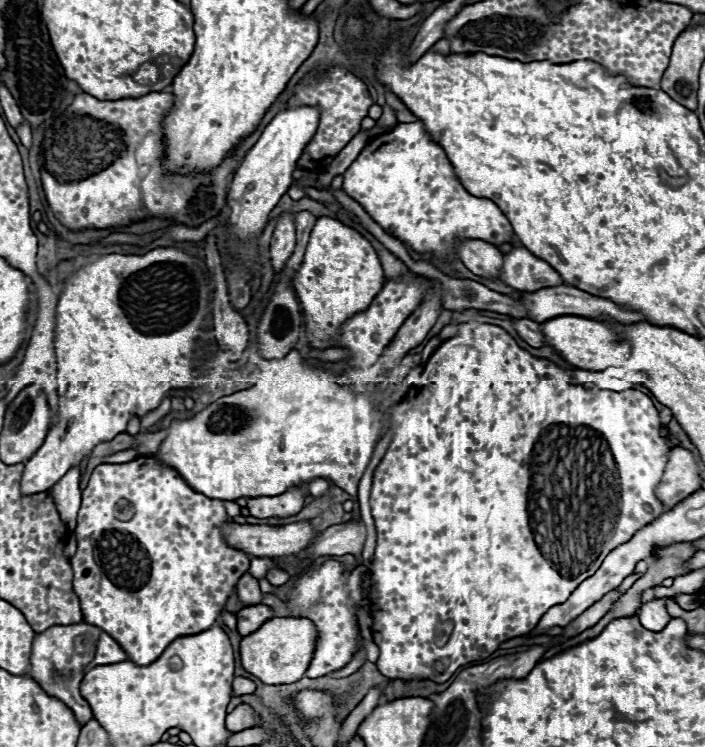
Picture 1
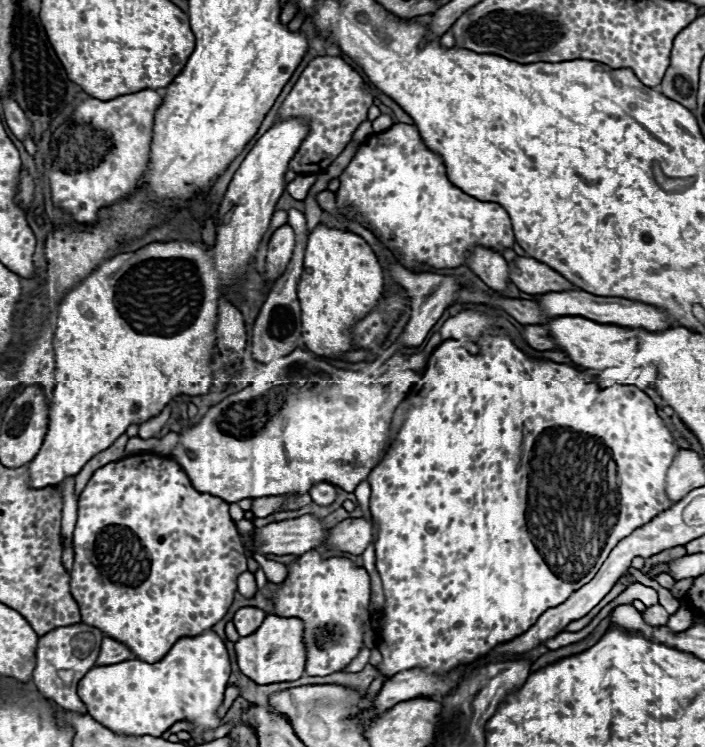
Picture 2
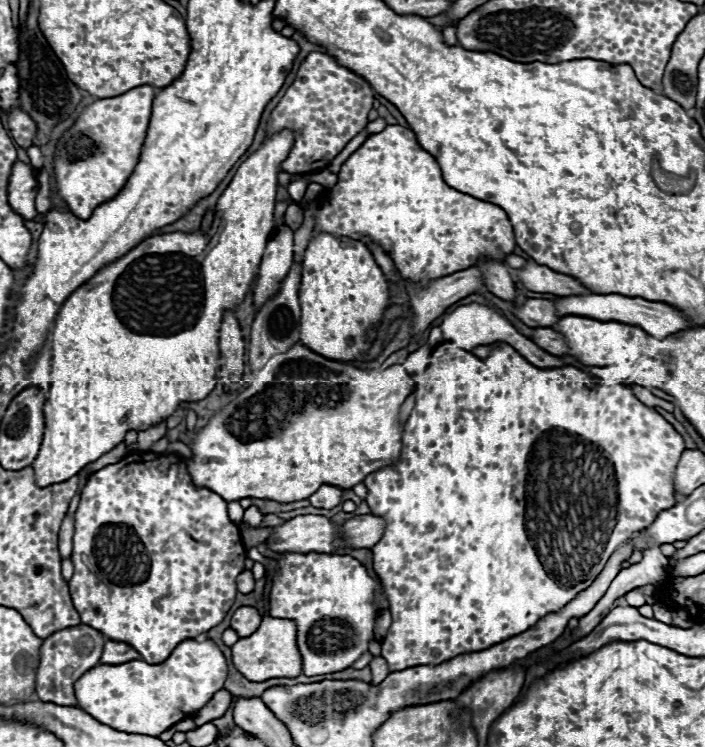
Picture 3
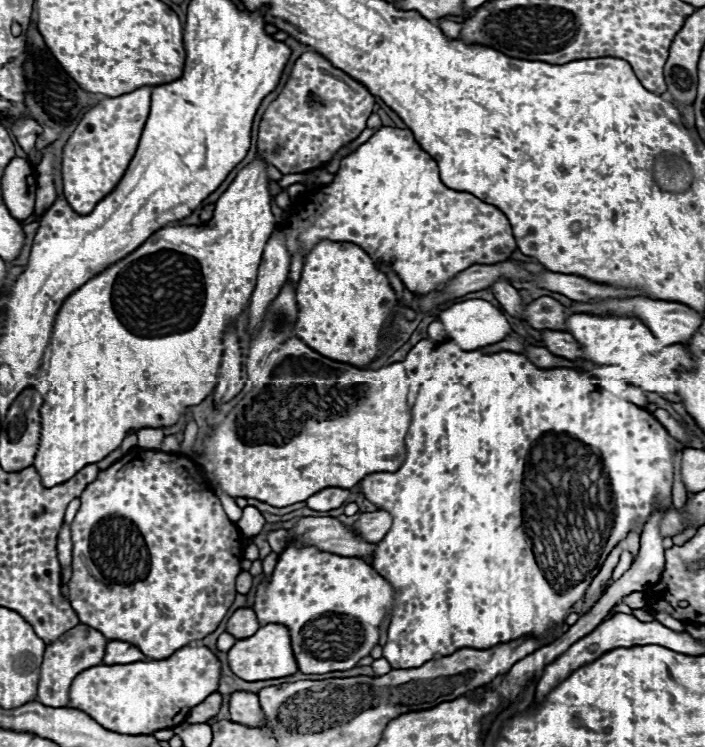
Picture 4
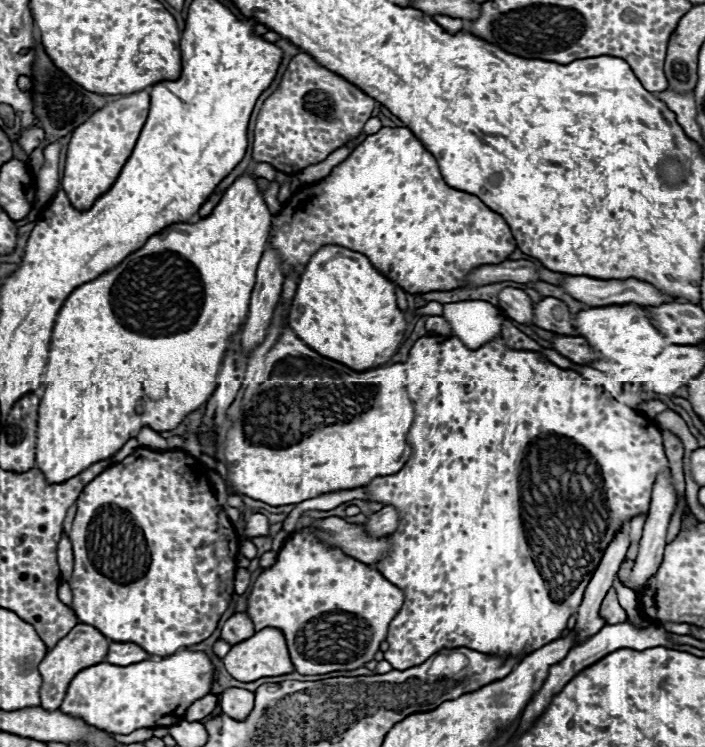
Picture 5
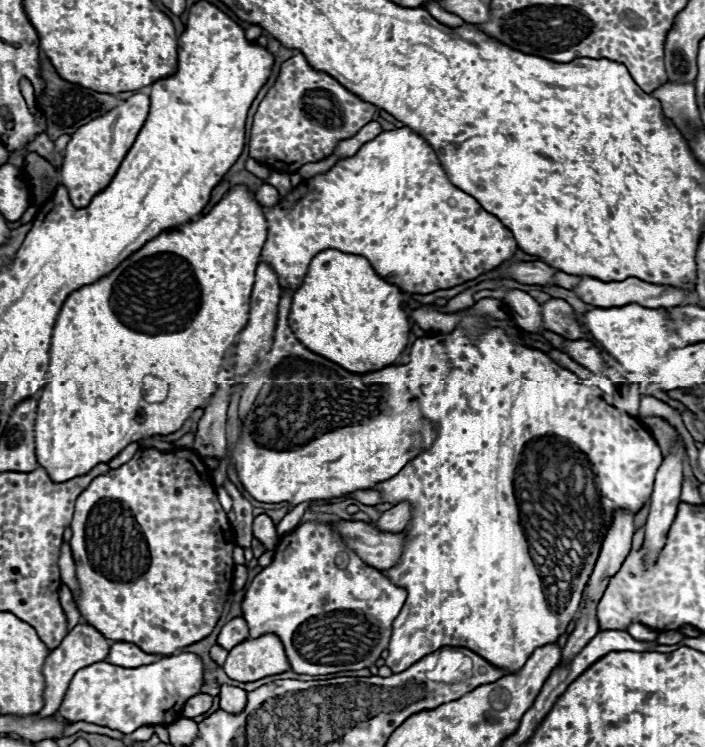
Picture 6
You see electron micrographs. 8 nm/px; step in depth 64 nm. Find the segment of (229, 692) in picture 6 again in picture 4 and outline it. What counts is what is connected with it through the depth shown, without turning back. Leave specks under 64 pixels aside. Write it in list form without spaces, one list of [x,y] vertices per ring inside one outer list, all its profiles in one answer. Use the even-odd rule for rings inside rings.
[[[234,692],[228,696],[228,712],[230,720],[236,724],[244,724],[248,728],[262,728],[264,714],[256,694],[250,692]]]

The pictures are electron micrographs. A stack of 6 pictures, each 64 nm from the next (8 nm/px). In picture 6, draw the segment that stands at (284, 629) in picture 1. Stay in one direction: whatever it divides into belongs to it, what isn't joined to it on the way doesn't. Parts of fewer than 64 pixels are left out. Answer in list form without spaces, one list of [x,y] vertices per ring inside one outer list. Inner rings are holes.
[[[264,634],[264,636],[258,636],[256,640],[248,638],[242,644],[234,646],[228,652],[228,658],[226,658],[226,662],[224,662],[222,668],[224,668],[224,672],[232,680],[238,680],[238,682],[254,682],[254,680],[260,680],[264,676],[274,676],[274,674],[288,672],[290,670],[290,664],[288,664],[288,658],[286,658],[286,652],[284,652],[284,646],[280,642],[280,638],[276,634]]]

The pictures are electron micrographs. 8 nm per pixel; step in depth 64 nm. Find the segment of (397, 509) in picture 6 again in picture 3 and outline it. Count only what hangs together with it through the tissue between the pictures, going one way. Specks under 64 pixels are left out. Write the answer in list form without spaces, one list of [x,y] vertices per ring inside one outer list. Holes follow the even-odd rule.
[[[374,514],[354,516],[338,528],[340,540],[354,550],[372,548],[382,538],[382,532],[384,532],[384,518]]]

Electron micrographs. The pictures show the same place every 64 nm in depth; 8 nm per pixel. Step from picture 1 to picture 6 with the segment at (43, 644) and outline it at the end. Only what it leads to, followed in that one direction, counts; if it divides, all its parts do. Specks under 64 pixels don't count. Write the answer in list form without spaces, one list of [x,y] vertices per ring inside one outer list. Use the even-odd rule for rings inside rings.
[[[78,624],[74,626],[68,636],[60,642],[58,648],[54,648],[44,666],[42,666],[42,674],[46,678],[46,688],[44,688],[44,708],[40,710],[40,716],[52,716],[58,708],[60,708],[60,702],[68,690],[68,684],[70,680],[74,678],[74,674],[90,664],[96,664],[96,662],[102,662],[106,660],[108,656],[108,650],[110,650],[110,644],[104,636],[100,636],[100,632],[96,632],[96,628],[92,628],[90,624]]]

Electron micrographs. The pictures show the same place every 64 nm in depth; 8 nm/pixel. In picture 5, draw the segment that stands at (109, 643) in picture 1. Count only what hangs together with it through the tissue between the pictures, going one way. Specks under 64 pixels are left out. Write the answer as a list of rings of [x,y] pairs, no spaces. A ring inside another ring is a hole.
[[[112,642],[106,662],[116,664],[116,666],[128,666],[128,664],[136,664],[142,660],[150,660],[152,656],[146,654],[140,646],[132,644],[132,642]]]

